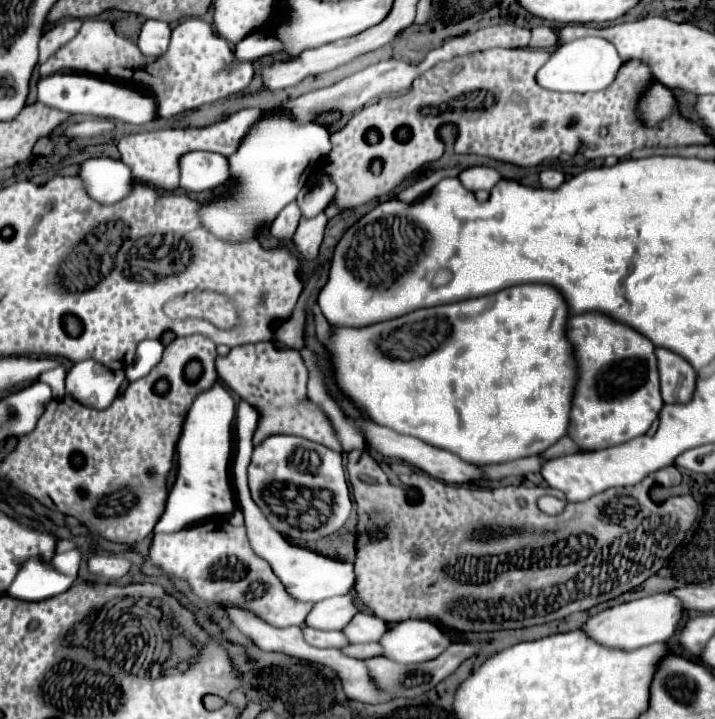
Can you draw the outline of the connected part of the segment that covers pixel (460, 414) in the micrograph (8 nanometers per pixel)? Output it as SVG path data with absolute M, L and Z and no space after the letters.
M524 283L524 285L514 285L508 289L502 289L498 293L476 297L476 299L438 305L438 307L430 307L430 309L418 309L404 317L386 321L386 323L376 323L376 325L362 327L362 329L338 327L332 331L330 355L332 355L338 387L374 423L386 425L402 435L414 435L418 439L426 439L426 443L454 451L468 463L478 463L478 465L506 463L506 461L514 461L514 459L522 459L522 457L530 457L530 455L540 455L550 445L554 445L556 441L560 441L562 437L568 435L570 409L572 409L572 397L574 397L574 387L576 387L574 381L578 379L578 369L574 367L576 365L574 349L566 335L568 319L570 319L570 309L556 287L544 285L544 283Z

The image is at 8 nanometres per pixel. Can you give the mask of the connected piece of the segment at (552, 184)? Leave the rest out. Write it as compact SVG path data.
M546 169L540 173L540 185L542 189L558 189L564 183L564 175L554 169Z

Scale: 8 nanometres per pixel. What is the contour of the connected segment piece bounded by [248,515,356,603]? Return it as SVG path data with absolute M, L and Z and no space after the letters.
M262 515L262 519L250 519L250 539L248 541L250 541L254 553L270 563L272 571L278 575L278 579L282 579L282 583L286 585L290 595L294 595L294 599L316 603L316 601L322 601L328 597L350 593L354 587L356 575L354 575L352 563L336 561L336 559L324 557L316 551L292 545L286 537L282 537L270 525L270 521L264 515Z

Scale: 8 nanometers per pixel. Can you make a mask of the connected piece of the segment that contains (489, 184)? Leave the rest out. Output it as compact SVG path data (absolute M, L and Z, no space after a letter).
M478 165L478 167L470 167L470 169L462 171L460 179L462 179L464 187L470 191L480 191L480 189L492 191L496 187L496 183L502 179L502 175L492 167Z

